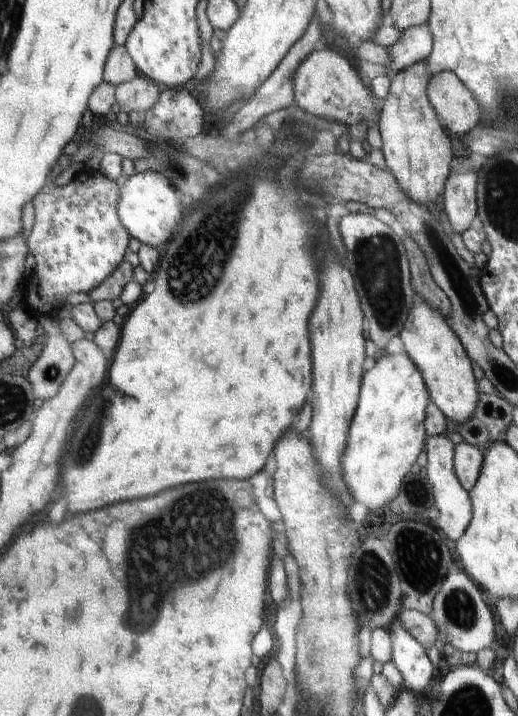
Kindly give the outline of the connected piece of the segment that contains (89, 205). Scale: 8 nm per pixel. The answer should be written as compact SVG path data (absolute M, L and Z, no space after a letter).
M99 172L84 176L78 174L71 183L64 186L49 182L48 186L38 194L34 202L35 226L29 238L29 248L37 260L37 268L26 288L27 303L36 315L43 316L54 312L56 308L64 306L68 298L76 292L91 294L125 262L132 234L128 232L125 224L122 224L118 212L120 196L122 196L122 188L118 186L116 180Z

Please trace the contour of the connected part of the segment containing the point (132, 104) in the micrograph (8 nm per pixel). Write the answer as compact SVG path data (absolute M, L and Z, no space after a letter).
M141 74L136 80L117 87L117 100L122 111L144 115L158 102L160 93L159 86Z

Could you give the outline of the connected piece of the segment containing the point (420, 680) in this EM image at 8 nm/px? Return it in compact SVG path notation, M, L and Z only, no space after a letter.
M396 618L387 631L391 640L391 660L402 674L403 688L415 694L420 693L434 674L432 662L428 660L421 642L402 626L400 618Z

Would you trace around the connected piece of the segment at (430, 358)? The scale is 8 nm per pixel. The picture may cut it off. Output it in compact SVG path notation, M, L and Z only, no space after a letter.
M416 301L410 316L400 332L405 351L417 364L418 370L425 377L426 388L429 388L432 402L450 422L464 424L468 422L478 407L478 386L472 374L470 358L464 352L464 346L458 342L458 336L450 330L451 325L442 314L434 312L424 302Z

